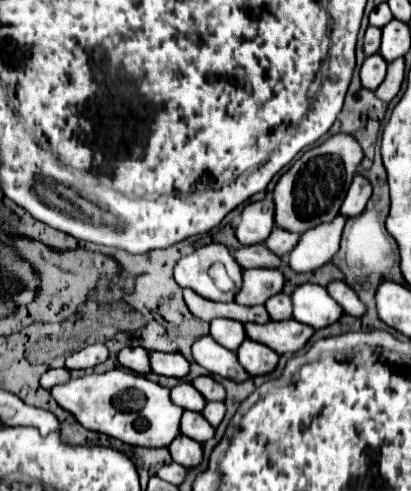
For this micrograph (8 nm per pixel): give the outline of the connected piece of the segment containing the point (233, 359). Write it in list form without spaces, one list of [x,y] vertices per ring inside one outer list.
[[[203,336],[193,344],[193,360],[211,374],[239,382],[245,378],[245,370],[239,366],[235,352],[223,348],[211,336]]]

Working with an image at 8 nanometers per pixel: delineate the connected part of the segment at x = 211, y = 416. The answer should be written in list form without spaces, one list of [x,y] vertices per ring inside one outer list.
[[[207,402],[201,414],[205,416],[207,422],[217,426],[223,420],[223,416],[225,416],[225,404],[223,402]]]

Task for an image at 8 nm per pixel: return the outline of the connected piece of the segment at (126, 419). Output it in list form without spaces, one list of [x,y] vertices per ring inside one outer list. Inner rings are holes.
[[[109,370],[103,374],[71,378],[69,382],[51,388],[51,396],[87,430],[107,434],[131,446],[169,446],[179,434],[183,408],[169,400],[169,388],[163,388],[135,372]]]

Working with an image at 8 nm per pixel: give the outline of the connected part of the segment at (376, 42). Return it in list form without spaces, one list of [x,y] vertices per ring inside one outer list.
[[[369,26],[367,32],[365,32],[365,42],[363,42],[365,54],[367,54],[367,56],[377,54],[377,52],[379,52],[379,46],[381,46],[381,30]]]

